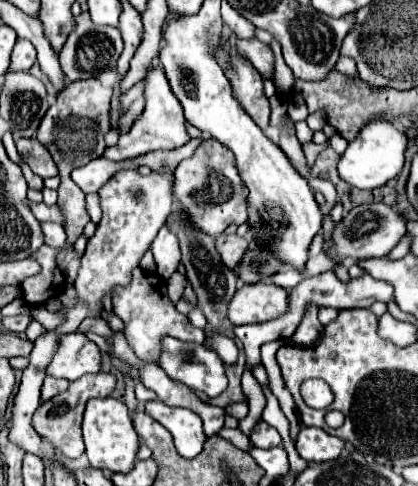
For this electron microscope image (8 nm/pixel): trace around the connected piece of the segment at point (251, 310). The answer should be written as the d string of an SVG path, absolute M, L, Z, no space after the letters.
M257 283L239 289L229 303L229 319L233 325L265 323L285 315L289 309L289 293L279 285Z

